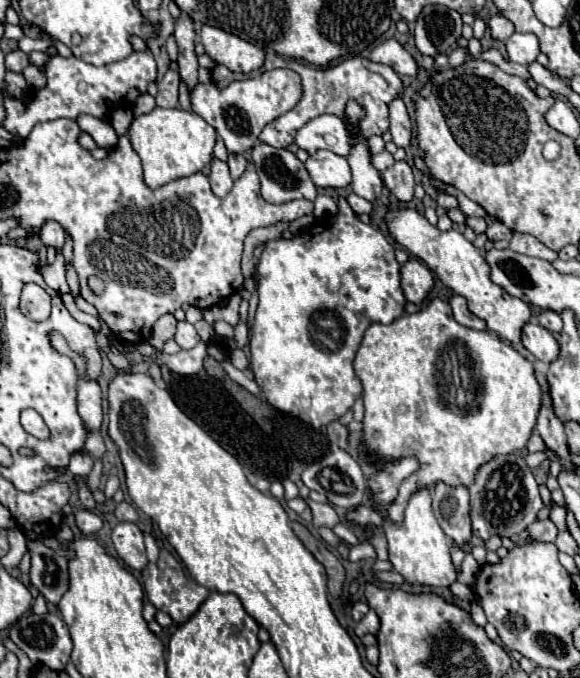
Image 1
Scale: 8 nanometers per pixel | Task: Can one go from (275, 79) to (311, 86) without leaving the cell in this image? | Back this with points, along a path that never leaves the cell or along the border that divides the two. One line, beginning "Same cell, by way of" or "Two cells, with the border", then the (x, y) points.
Two cells, with the border (288, 110), (294, 108), (302, 95), (299, 74), (287, 68), (278, 68), (270, 71), (262, 70)

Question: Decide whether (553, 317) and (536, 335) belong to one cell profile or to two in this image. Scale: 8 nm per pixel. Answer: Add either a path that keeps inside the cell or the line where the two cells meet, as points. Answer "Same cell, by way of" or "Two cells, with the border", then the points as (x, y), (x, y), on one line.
Two cells, with the border (535, 319), (537, 323), (540, 323), (544, 328), (547, 328), (548, 330), (550, 330), (550, 332), (553, 332), (556, 336), (558, 336)

